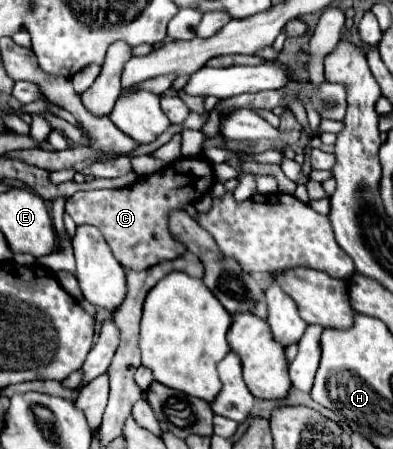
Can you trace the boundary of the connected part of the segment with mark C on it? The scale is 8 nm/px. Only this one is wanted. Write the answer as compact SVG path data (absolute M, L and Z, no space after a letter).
M203 157L181 159L165 167L163 171L139 177L133 185L123 189L95 189L77 191L67 199L65 211L75 225L93 225L101 231L115 259L133 271L143 271L161 261L175 259L185 253L185 247L169 235L167 215L173 209L185 209L185 205L197 201L205 191L213 187L213 169Z

